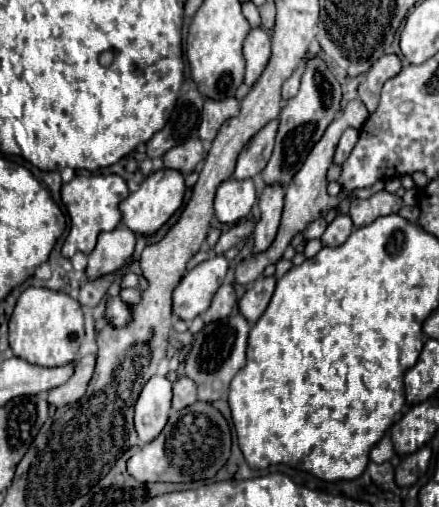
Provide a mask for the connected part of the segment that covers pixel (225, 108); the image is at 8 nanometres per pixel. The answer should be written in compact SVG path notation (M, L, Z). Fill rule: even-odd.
M225 98L225 100L205 100L203 106L203 120L199 126L199 138L201 140L213 140L221 128L221 124L227 118L233 118L239 114L239 100Z

